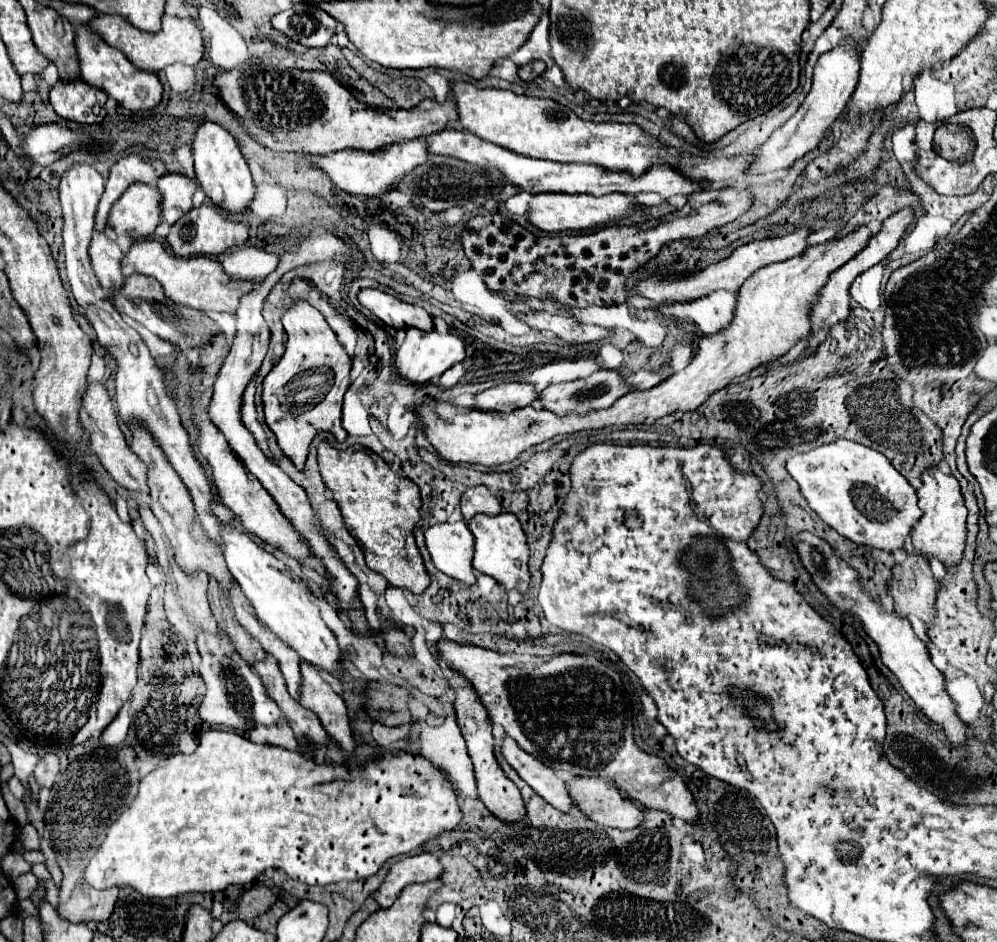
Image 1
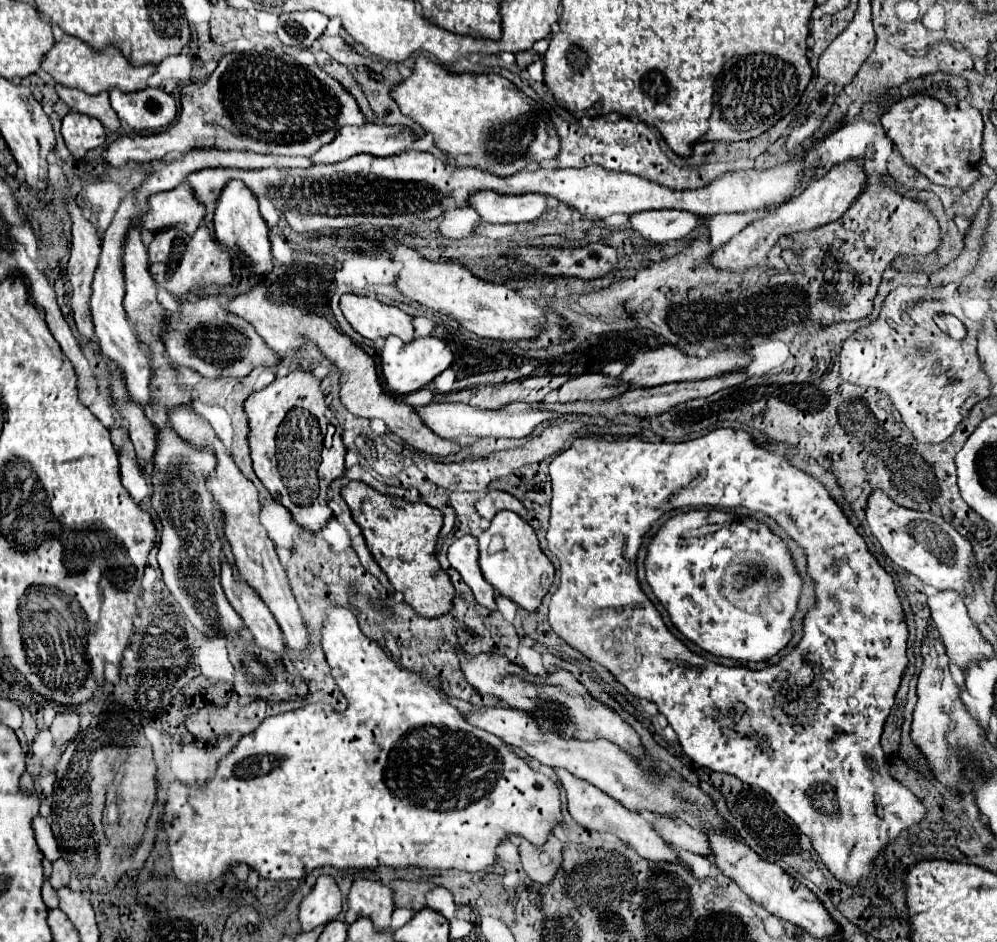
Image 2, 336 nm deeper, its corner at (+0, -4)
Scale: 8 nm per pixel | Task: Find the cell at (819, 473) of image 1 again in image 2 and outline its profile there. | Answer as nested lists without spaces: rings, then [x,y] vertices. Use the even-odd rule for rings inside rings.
[[[875,490],[873,496],[869,496],[867,522],[871,526],[873,536],[881,542],[883,552],[897,566],[905,568],[925,584],[935,586],[937,590],[955,590],[965,598],[967,582],[969,580],[977,582],[981,578],[981,566],[975,560],[971,542],[965,536],[961,536],[941,516],[895,506],[895,502],[887,498],[887,494],[881,494],[881,490]]]

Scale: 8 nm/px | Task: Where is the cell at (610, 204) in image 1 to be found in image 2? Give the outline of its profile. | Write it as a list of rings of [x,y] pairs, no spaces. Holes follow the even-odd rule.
[[[481,190],[469,196],[469,206],[485,222],[493,224],[521,224],[537,220],[549,206],[549,198],[543,194],[495,194],[491,190]]]

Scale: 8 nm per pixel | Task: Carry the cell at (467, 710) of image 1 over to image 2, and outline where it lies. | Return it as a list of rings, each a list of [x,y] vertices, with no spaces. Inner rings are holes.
[[[551,836],[547,844],[539,848],[531,846],[527,840],[523,840],[519,846],[523,870],[537,884],[549,884],[555,878],[557,870],[563,864],[561,852],[563,852],[563,844],[555,836]]]

